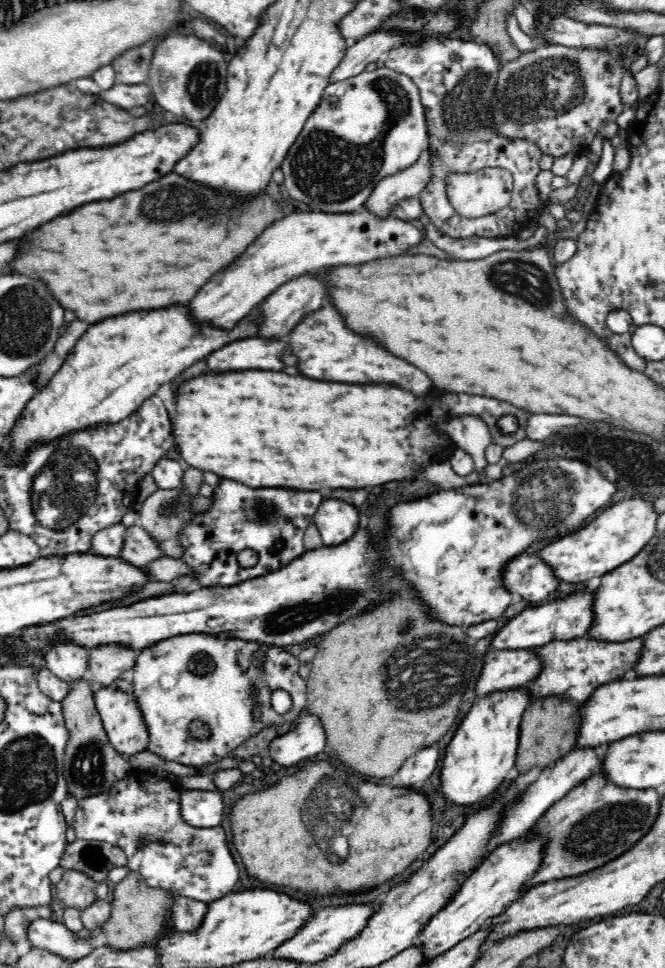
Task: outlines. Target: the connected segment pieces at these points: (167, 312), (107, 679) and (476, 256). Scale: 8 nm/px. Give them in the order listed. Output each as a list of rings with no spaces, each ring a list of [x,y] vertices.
[[[176,304],[170,308],[108,318],[90,326],[46,388],[28,401],[21,419],[8,435],[8,448],[14,449],[14,455],[20,455],[38,443],[52,443],[60,436],[91,426],[121,422],[138,410],[138,406],[162,384],[176,378],[178,372],[234,340],[256,336],[258,316],[260,308],[256,306],[250,316],[236,324],[236,328],[224,330],[212,324],[194,324],[188,308]]]
[[[118,644],[90,648],[88,664],[92,674],[91,680],[101,686],[111,686],[120,678],[122,672],[133,668],[134,662],[136,652],[130,648],[122,648]]]
[[[424,215],[418,225],[424,231],[427,238],[448,254],[453,254],[460,260],[480,260],[500,251],[524,251],[529,245],[539,243],[544,237],[545,228],[541,225],[534,236],[528,240],[518,240],[516,236],[498,236],[496,238],[480,237],[474,235],[470,238],[450,238],[443,235],[434,227],[430,218]]]

